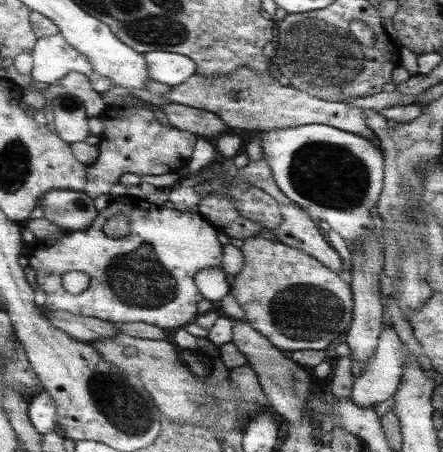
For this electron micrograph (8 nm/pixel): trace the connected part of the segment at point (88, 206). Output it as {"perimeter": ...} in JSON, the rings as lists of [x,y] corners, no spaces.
{"perimeter":[[[52,190],[43,195],[40,206],[44,218],[65,232],[87,230],[98,214],[84,191]]]}

